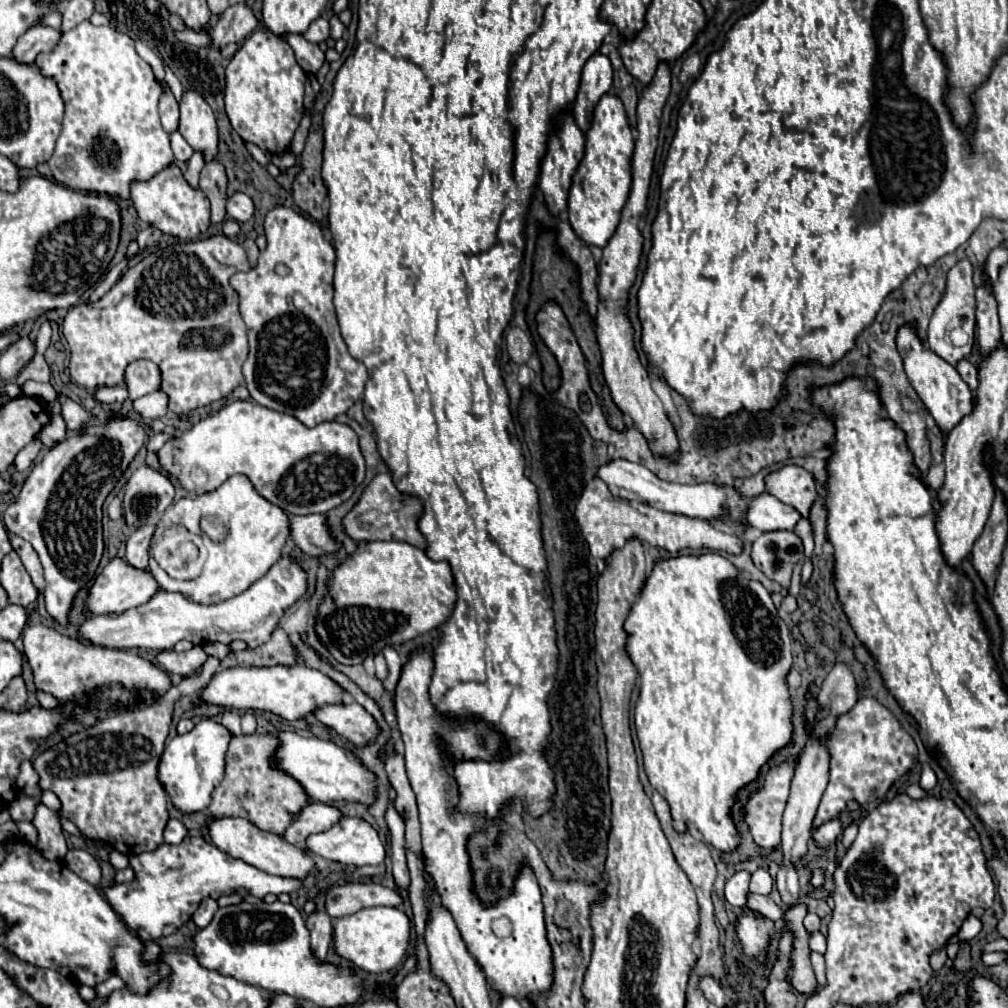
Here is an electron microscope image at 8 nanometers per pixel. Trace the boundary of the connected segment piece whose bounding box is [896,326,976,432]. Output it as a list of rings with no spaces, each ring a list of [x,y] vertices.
[[[902,326],[898,330],[898,338],[896,338],[898,350],[904,358],[904,368],[906,374],[918,394],[918,398],[922,400],[922,404],[928,408],[928,412],[932,414],[932,418],[936,420],[936,424],[940,426],[942,432],[950,432],[952,428],[956,428],[960,424],[960,418],[966,418],[976,404],[976,394],[968,388],[968,384],[958,376],[956,368],[950,366],[946,360],[942,360],[940,356],[936,356],[934,352],[930,352],[924,342],[916,336],[916,330],[912,326]]]

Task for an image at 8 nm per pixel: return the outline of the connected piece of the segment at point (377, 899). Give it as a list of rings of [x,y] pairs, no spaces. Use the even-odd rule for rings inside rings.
[[[346,884],[326,894],[326,912],[332,918],[354,914],[372,906],[400,906],[402,896],[382,884]]]

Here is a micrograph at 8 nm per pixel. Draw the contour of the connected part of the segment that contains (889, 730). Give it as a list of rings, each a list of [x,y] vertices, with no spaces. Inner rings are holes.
[[[860,698],[852,712],[844,714],[836,728],[828,734],[830,750],[830,782],[818,806],[814,824],[820,826],[836,818],[846,810],[848,800],[858,800],[860,804],[870,804],[882,800],[896,780],[906,776],[916,766],[918,748],[912,736],[904,730],[900,720],[880,702]]]

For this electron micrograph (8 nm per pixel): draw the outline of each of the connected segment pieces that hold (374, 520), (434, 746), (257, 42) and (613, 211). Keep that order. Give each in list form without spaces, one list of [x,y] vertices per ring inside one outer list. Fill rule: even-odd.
[[[376,474],[374,480],[364,488],[356,506],[342,518],[342,526],[344,526],[344,534],[358,542],[400,540],[400,542],[408,542],[418,548],[426,548],[426,540],[418,530],[420,514],[422,514],[420,500],[400,494],[392,484],[390,474]]]
[[[430,652],[412,654],[412,658],[402,668],[402,676],[400,676],[400,682],[396,686],[396,698],[394,698],[396,716],[398,716],[398,728],[400,728],[400,734],[402,734],[404,748],[406,748],[408,780],[410,780],[412,790],[414,790],[416,800],[418,800],[418,812],[420,812],[420,822],[422,822],[422,850],[424,850],[424,858],[426,858],[426,870],[430,872],[430,876],[436,882],[436,888],[438,888],[438,892],[442,896],[442,904],[454,916],[456,926],[458,926],[458,930],[460,930],[470,954],[476,958],[476,962],[482,966],[484,974],[490,978],[494,992],[504,994],[504,996],[514,996],[514,998],[524,1002],[530,996],[538,996],[540,992],[546,992],[550,988],[550,984],[552,984],[552,952],[550,952],[550,944],[546,940],[544,910],[542,910],[538,882],[536,882],[532,870],[524,868],[522,874],[516,880],[514,892],[506,900],[496,902],[492,908],[484,908],[480,902],[474,900],[474,896],[470,894],[472,874],[470,874],[470,866],[468,866],[466,838],[468,838],[470,832],[474,832],[474,828],[486,826],[486,822],[480,820],[480,818],[474,818],[474,816],[462,816],[462,814],[452,812],[458,796],[456,796],[454,780],[446,774],[446,766],[452,760],[452,754],[454,754],[454,758],[466,758],[466,760],[490,760],[490,758],[500,754],[502,740],[484,722],[474,722],[474,724],[464,726],[462,730],[456,730],[446,718],[442,718],[434,710],[434,706],[430,704],[430,698],[428,698],[428,684],[430,684],[432,668],[434,668],[434,662],[432,662]],[[500,916],[506,916],[512,922],[512,934],[506,936],[506,938],[498,938],[492,932],[492,920],[496,920]]]
[[[256,30],[232,56],[226,68],[226,114],[242,140],[256,144],[268,154],[288,150],[302,118],[306,74],[298,66],[288,42],[268,30]]]
[[[604,94],[594,108],[594,120],[586,132],[586,152],[574,174],[568,196],[570,224],[580,240],[588,246],[604,248],[618,226],[622,208],[630,196],[630,156],[634,154],[634,138],[618,96]]]

